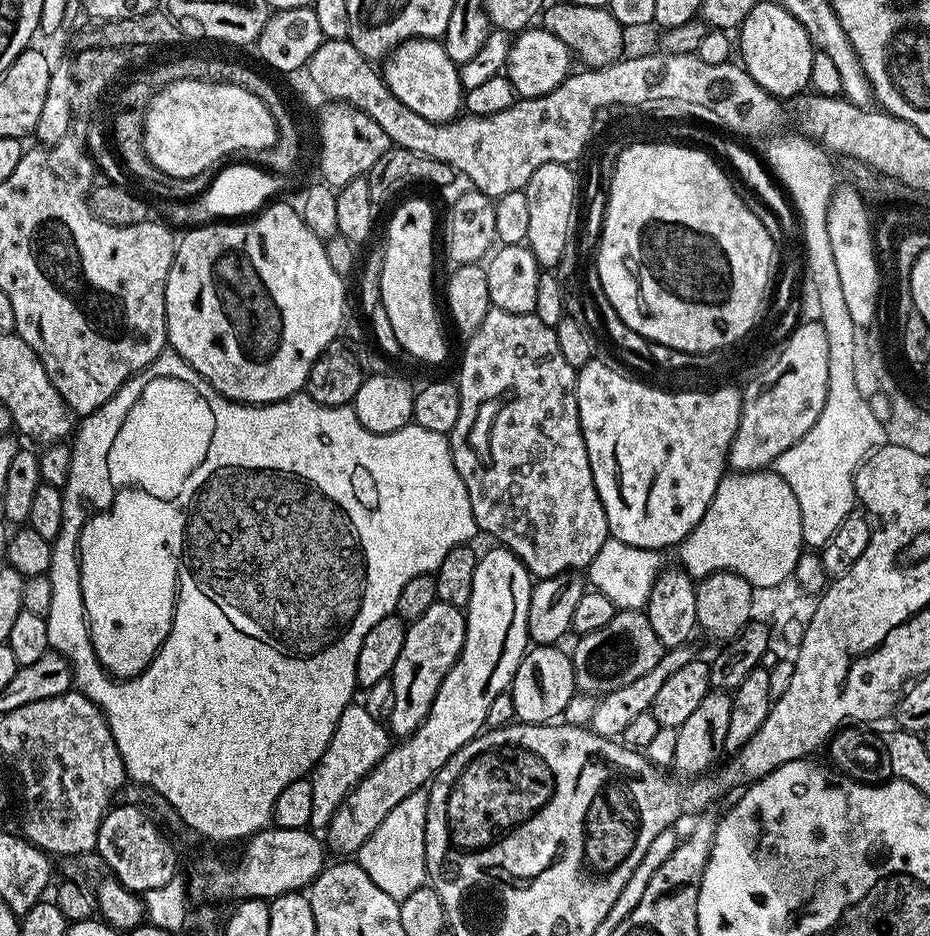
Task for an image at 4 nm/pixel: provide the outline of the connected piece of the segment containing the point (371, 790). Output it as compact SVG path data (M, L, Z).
M492 547L496 548L476 561L460 657L442 686L438 686L438 694L422 723L410 736L403 737L397 748L389 747L384 760L338 806L326 829L326 844L331 851L333 848L344 852L340 854L356 854L402 798L425 787L454 753L480 735L494 698L511 689L514 674L530 647L528 615L534 577L509 548Z

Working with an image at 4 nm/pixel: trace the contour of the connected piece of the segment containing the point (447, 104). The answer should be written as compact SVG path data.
M439 39L403 40L383 61L382 75L394 98L410 106L414 114L422 114L422 118L439 124L447 124L461 115L465 91L460 84L460 70Z

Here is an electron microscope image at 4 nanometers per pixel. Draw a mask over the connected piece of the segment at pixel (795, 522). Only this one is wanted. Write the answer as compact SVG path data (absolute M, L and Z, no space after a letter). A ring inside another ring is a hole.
M761 470L724 475L706 514L702 514L702 522L698 522L698 526L694 526L691 534L679 544L678 552L679 563L693 578L709 576L711 572L733 572L746 578L746 582L750 582L755 589L778 586L783 580L789 579L795 573L796 563L805 548L802 518L794 490L786 486L775 470Z

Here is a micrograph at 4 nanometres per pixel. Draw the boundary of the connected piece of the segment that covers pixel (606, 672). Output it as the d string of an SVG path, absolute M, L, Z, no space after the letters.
M634 608L618 610L614 614L614 618L610 618L610 622L602 630L594 630L594 634L586 634L575 642L577 644L570 648L572 665L574 666L574 682L579 691L589 694L605 694L637 681L642 677L642 674L649 673L654 666L658 665L658 660L666 651L662 642L658 642L658 634L654 634L653 628L650 627L647 611Z

